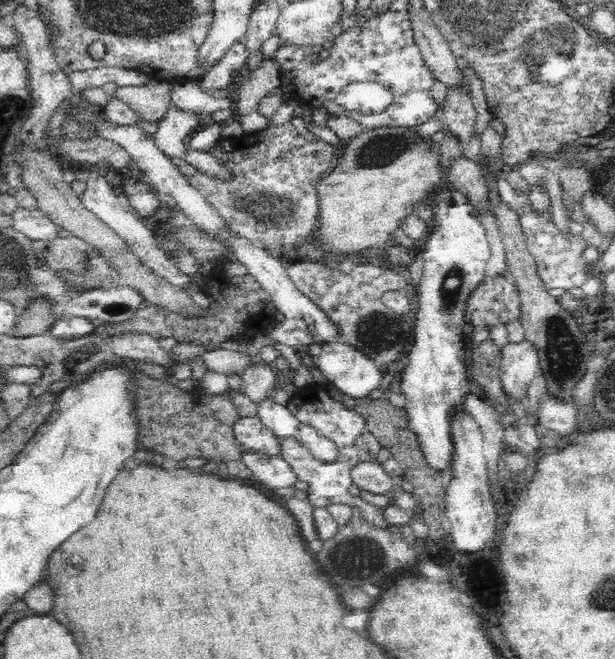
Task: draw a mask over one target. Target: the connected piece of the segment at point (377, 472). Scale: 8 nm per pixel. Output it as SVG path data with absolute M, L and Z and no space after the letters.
M376 460L358 461L350 468L349 473L353 483L361 491L370 491L376 494L388 493L396 481Z

